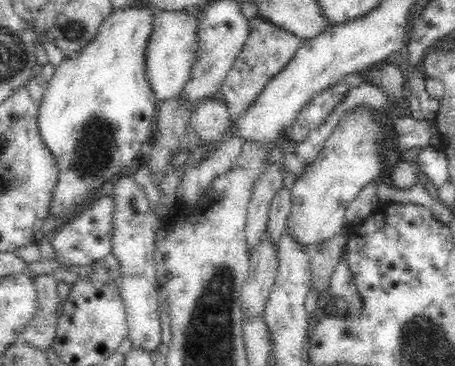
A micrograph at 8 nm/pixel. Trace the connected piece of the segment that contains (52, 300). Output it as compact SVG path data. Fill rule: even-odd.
M53 273L35 279L35 310L20 333L20 337L35 347L52 347L59 325L61 302L57 294L57 280Z

